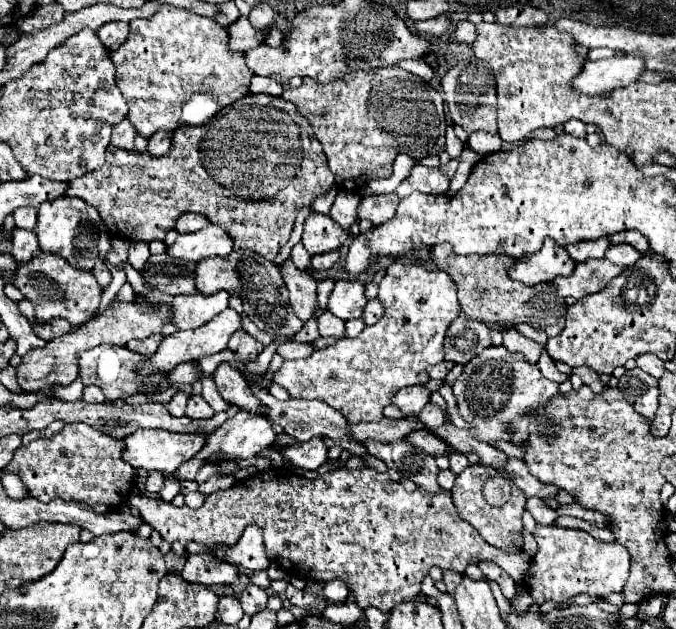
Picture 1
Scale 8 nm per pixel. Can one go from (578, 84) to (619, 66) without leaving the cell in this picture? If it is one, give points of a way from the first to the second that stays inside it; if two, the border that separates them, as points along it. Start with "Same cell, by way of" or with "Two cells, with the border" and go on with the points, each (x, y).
Same cell, by way of (598, 80)

